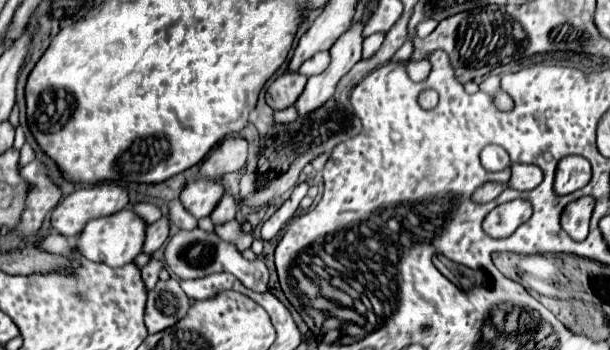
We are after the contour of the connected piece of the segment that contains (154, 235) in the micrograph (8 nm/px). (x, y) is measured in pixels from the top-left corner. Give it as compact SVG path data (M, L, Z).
M163 216L155 224L147 226L147 238L145 238L143 252L153 254L157 248L163 246L163 242L167 240L167 236L169 236L169 218Z

